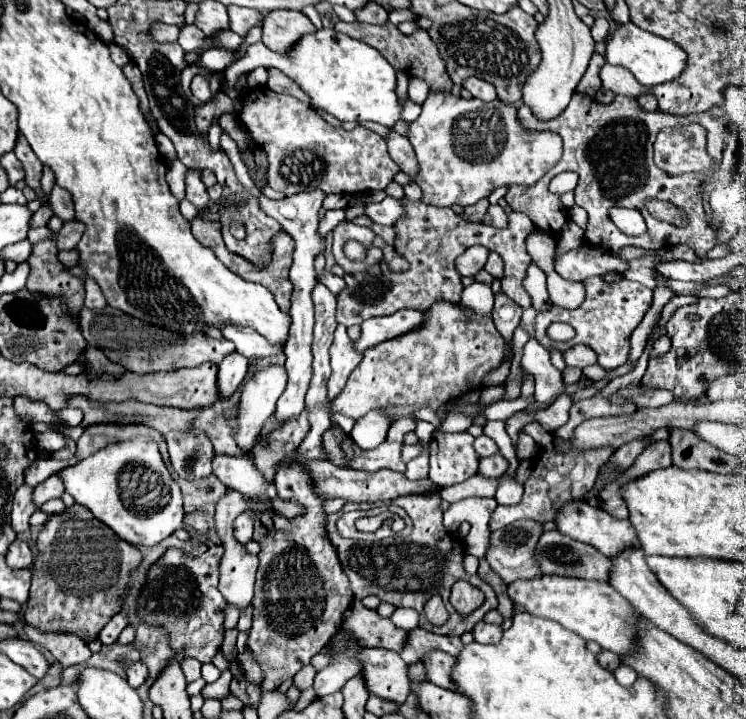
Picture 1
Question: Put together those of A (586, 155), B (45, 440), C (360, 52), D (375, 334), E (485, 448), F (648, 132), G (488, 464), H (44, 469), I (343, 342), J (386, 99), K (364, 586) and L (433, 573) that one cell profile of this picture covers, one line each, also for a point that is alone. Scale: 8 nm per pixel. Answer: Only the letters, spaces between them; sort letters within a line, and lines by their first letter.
A F
B
C J
D
E
G
H
I
K L

